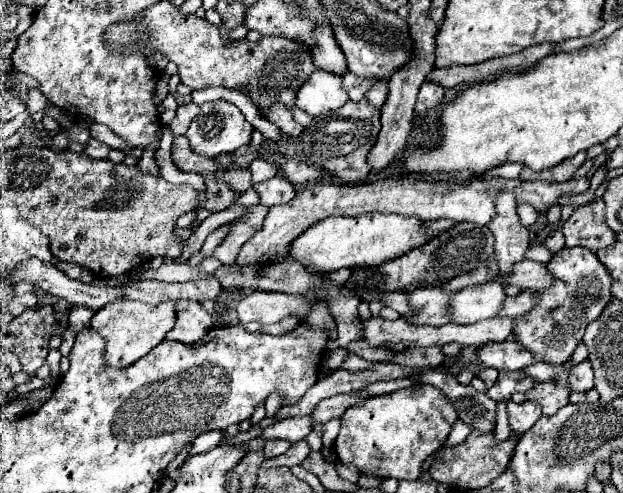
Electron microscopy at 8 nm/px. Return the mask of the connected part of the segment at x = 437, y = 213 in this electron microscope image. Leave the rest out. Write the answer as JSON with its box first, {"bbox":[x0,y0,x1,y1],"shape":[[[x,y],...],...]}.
{"bbox":[236,176,590,264],"shape":[[[412,176],[406,178],[384,178],[376,182],[362,182],[362,184],[326,184],[326,182],[314,182],[300,186],[296,190],[296,196],[288,204],[272,206],[264,228],[244,244],[244,250],[240,250],[236,264],[264,264],[268,260],[276,262],[282,260],[292,242],[304,234],[312,224],[328,218],[328,216],[358,216],[366,212],[394,212],[404,216],[416,216],[420,220],[440,220],[450,218],[454,222],[470,220],[480,226],[486,226],[496,216],[496,196],[500,192],[512,192],[516,196],[516,206],[530,204],[536,208],[536,212],[544,212],[550,206],[558,204],[562,196],[570,194],[582,194],[590,188],[588,176],[584,178],[572,178],[564,184],[548,184],[548,182],[524,182],[524,180],[504,180],[504,178],[456,178],[448,182],[422,182],[414,180]]]}

